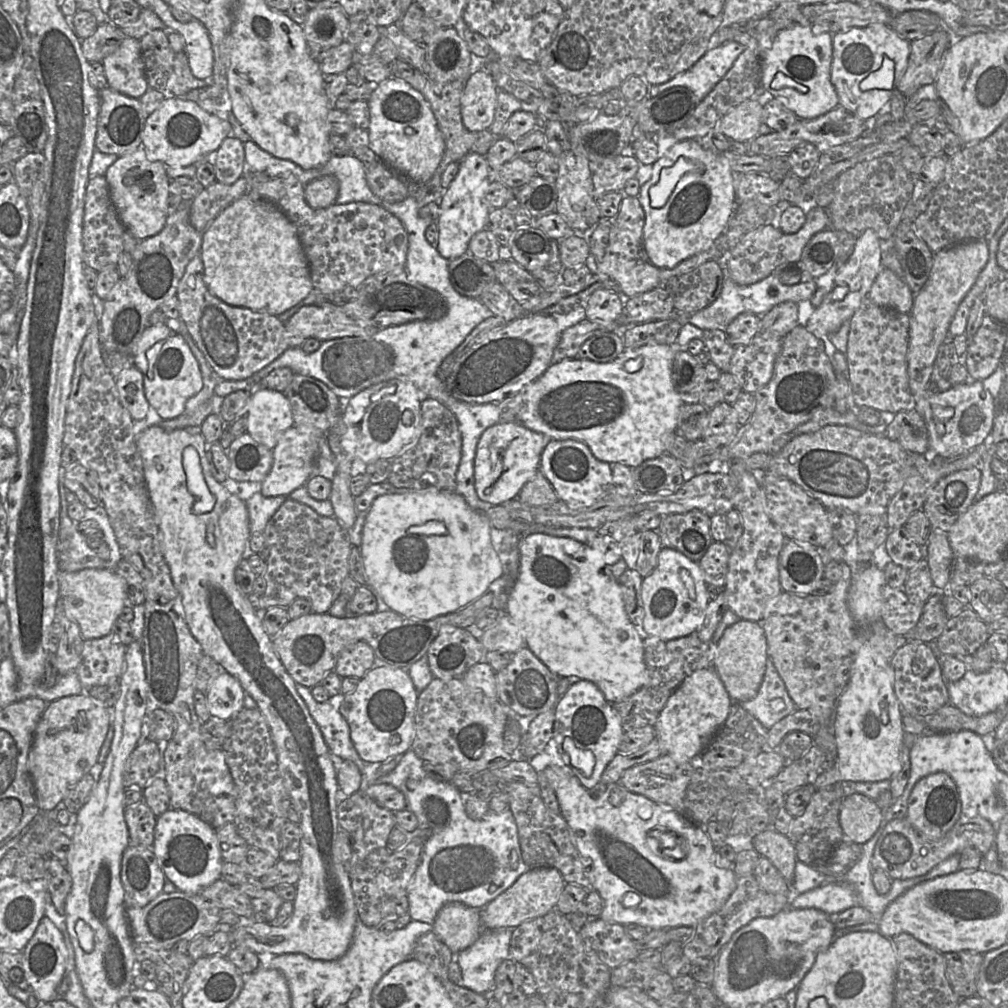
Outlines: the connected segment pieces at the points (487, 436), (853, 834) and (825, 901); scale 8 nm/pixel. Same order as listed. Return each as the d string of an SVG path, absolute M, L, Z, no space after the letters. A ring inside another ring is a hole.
M519 421L498 422L487 428L479 439L474 464L474 486L479 499L501 505L518 498L523 486L540 470L541 454L548 440Z
M853 793L840 805L839 822L846 841L863 845L884 824L884 811L875 800Z
M833 881L796 895L792 908L815 908L828 915L842 912L858 904L858 897L850 885L842 881Z

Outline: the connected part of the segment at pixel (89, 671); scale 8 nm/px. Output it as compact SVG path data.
M113 632L101 638L84 640L80 662L75 669L83 691L120 680L125 651L126 647Z

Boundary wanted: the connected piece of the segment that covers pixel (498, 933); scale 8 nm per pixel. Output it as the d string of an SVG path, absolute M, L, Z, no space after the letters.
M485 928L477 941L459 952L459 963L463 987L479 994L486 994L494 987L494 976L498 966L509 958L512 928Z

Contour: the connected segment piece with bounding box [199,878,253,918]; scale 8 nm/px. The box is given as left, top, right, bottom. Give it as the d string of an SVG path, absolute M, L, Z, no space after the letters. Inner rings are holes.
M222 878L202 889L199 894L221 911L228 910L239 917L251 918L253 916L249 897Z

